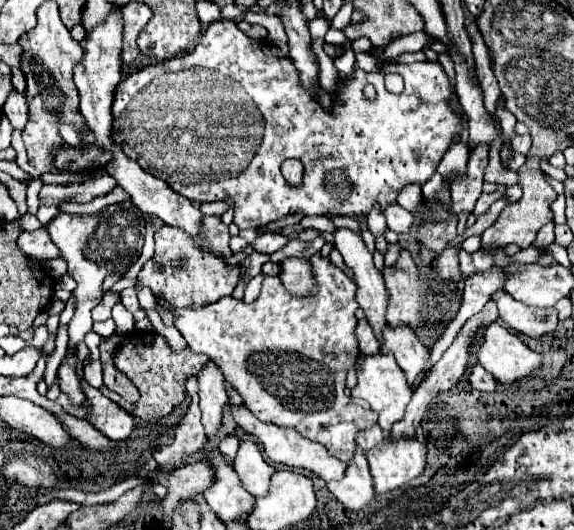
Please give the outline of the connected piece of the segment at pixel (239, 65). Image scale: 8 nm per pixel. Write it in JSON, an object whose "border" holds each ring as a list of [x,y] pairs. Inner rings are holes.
{"border":[[[217,20],[209,24],[199,44],[189,54],[153,66],[145,66],[145,72],[137,70],[131,76],[127,76],[119,84],[113,102],[113,116],[125,116],[125,112],[129,112],[129,104],[133,104],[133,96],[137,96],[141,88],[145,88],[145,80],[149,80],[149,76],[157,76],[157,72],[185,72],[185,68],[205,68],[205,72],[221,72],[221,76],[229,76],[233,84],[241,84],[241,88],[245,88],[245,96],[249,96],[249,104],[257,108],[261,120],[261,144],[257,144],[257,152],[249,156],[249,164],[245,164],[245,170],[239,176],[229,176],[229,180],[213,180],[213,184],[177,184],[177,180],[169,180],[169,176],[165,176],[165,182],[175,192],[195,202],[221,200],[223,194],[229,194],[235,200],[235,224],[239,226],[239,230],[261,228],[271,222],[283,220],[289,214],[329,214],[331,218],[365,218],[375,204],[379,204],[383,212],[387,206],[397,202],[397,196],[405,186],[423,186],[435,174],[437,164],[441,162],[447,148],[463,132],[461,116],[451,106],[453,84],[439,62],[383,62],[383,66],[377,72],[365,72],[355,64],[353,74],[339,78],[337,90],[333,94],[333,108],[325,110],[321,108],[321,104],[317,104],[317,100],[313,100],[313,96],[305,94],[305,88],[301,88],[301,78],[297,76],[297,68],[289,58],[277,58],[271,56],[271,52],[265,52],[269,52],[269,48],[263,46],[261,40],[245,36],[233,20]],[[387,72],[403,74],[405,90],[401,94],[391,94],[385,88],[383,76]],[[365,84],[373,84],[377,90],[377,98],[369,104],[363,96]],[[287,158],[297,158],[305,166],[305,178],[301,188],[289,188],[281,176],[281,162]]]}

